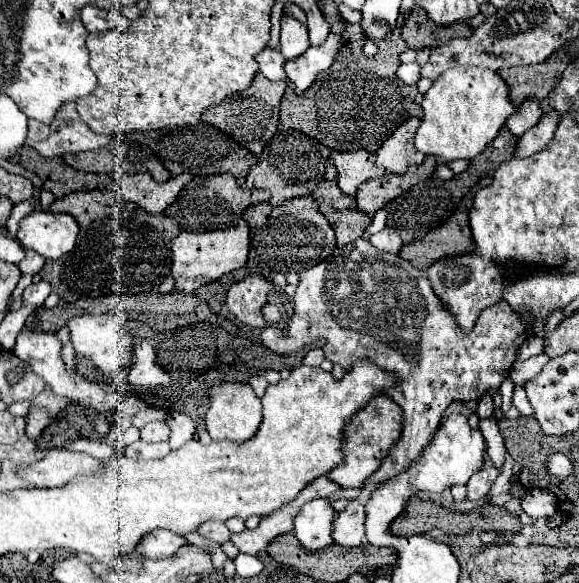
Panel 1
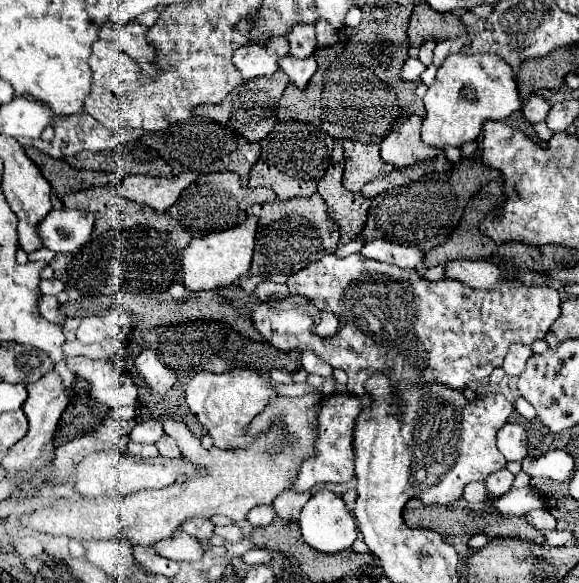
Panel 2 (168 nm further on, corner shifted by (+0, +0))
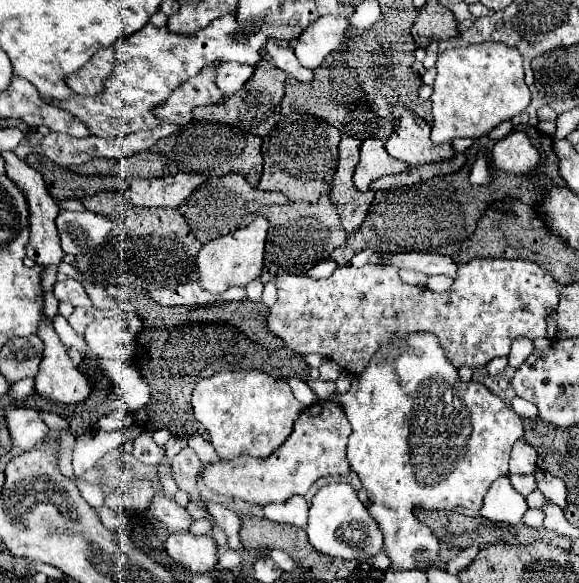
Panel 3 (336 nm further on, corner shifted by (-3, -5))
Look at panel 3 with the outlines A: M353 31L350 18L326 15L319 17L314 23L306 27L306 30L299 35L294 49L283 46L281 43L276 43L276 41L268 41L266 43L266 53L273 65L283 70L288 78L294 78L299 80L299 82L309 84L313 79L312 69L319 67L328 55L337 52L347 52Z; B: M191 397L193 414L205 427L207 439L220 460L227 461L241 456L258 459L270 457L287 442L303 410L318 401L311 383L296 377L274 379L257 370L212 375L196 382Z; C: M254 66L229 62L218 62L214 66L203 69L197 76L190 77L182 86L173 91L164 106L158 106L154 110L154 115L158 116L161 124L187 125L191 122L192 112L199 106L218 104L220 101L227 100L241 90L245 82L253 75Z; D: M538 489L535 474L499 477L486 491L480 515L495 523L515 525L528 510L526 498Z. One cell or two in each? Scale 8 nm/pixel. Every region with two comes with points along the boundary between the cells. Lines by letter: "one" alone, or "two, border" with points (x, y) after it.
A: two, border (294, 49), (293, 52), (296, 58), (311, 70)
B: two, border (288, 380), (287, 384), (292, 394), (305, 408)
C: two, border (215, 65), (214, 84), (221, 100)
D: two, border (510, 476), (509, 479), (512, 486), (525, 498)

